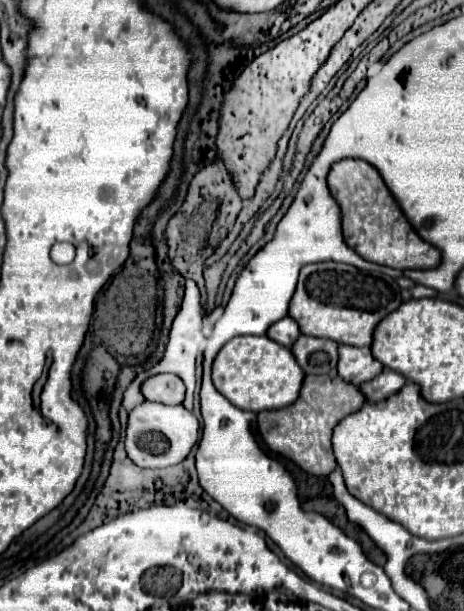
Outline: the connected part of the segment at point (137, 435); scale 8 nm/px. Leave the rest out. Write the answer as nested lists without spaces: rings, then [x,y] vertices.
[[[144,402],[130,412],[126,430],[126,452],[140,468],[168,468],[180,464],[198,444],[200,422],[184,406]]]

